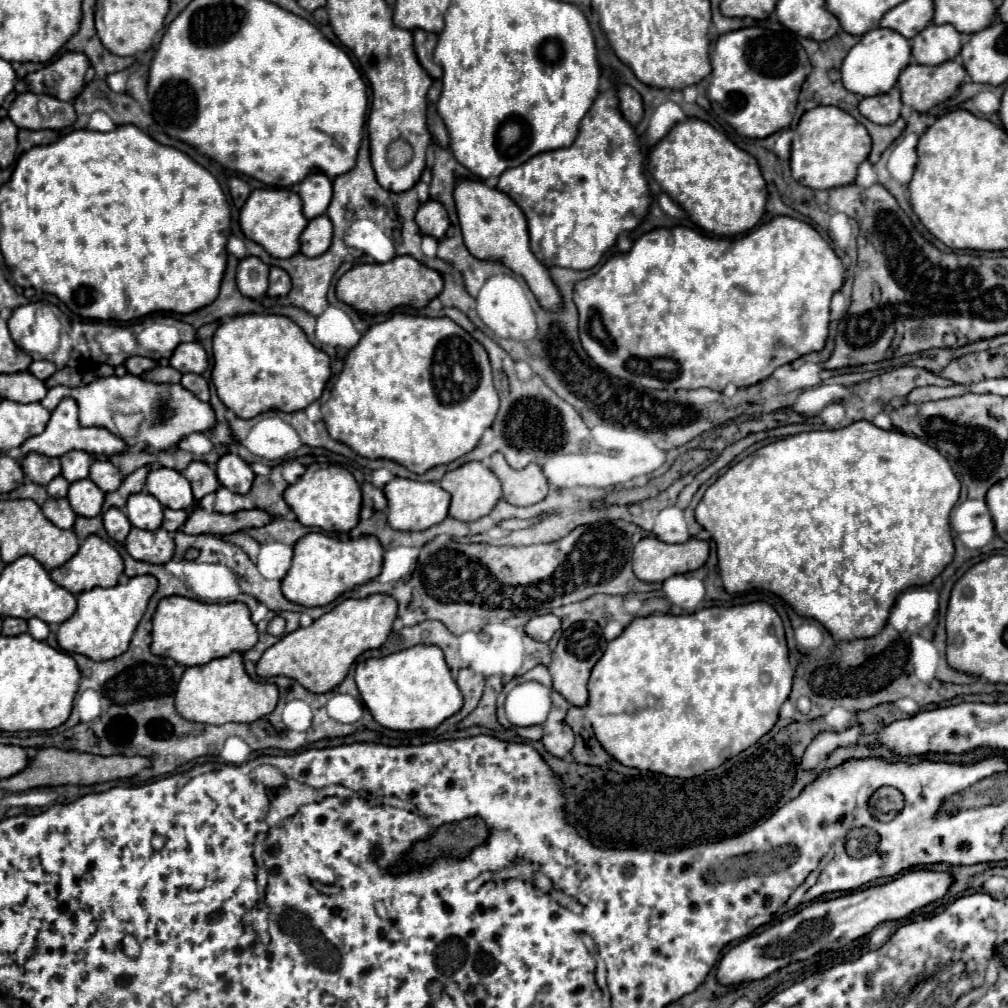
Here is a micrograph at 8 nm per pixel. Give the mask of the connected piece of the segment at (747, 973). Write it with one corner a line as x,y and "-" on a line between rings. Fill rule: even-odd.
912,870
880,886
856,890
832,900
812,902
794,916
788,916
786,920
768,926
764,932
754,934
742,940
738,946
730,948
718,964
718,982
738,984
748,980
760,980
776,972
778,968
788,966
790,962
808,960
818,952
846,946
848,942
866,936
868,932
872,932
872,928
886,920
902,920
912,912
940,900
952,884
954,878
950,872

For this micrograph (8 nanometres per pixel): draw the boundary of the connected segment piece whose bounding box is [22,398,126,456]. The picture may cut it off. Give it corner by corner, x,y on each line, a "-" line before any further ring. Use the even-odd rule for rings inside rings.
64,398
64,400
60,400
56,410
52,412
52,418
50,418
46,430
38,436
28,438
22,444
22,454
38,452
38,454
46,454
46,456
62,456
64,452
70,452
70,450
84,450
88,454
98,454
98,456
114,456
114,454
122,454
126,450
126,442
122,438
114,436
110,430
100,428
100,426
82,428
80,422
78,422
76,400
74,398

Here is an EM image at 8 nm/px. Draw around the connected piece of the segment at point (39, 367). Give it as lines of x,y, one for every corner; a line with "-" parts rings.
36,360
36,362
30,364
28,370
30,370
38,380
46,380
46,378
50,378
50,376
56,372
56,366
54,366
50,360

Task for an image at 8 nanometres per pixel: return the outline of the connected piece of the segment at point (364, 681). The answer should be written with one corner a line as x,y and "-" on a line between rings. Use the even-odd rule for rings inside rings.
418,644
416,648
406,648
390,656
382,658
370,658
366,662
360,662
356,666
356,686
360,690
362,702
370,710
376,722
390,730
430,730
442,724
446,718
456,714
462,708
462,694
450,674
450,668
444,662
444,654
436,646
424,646

